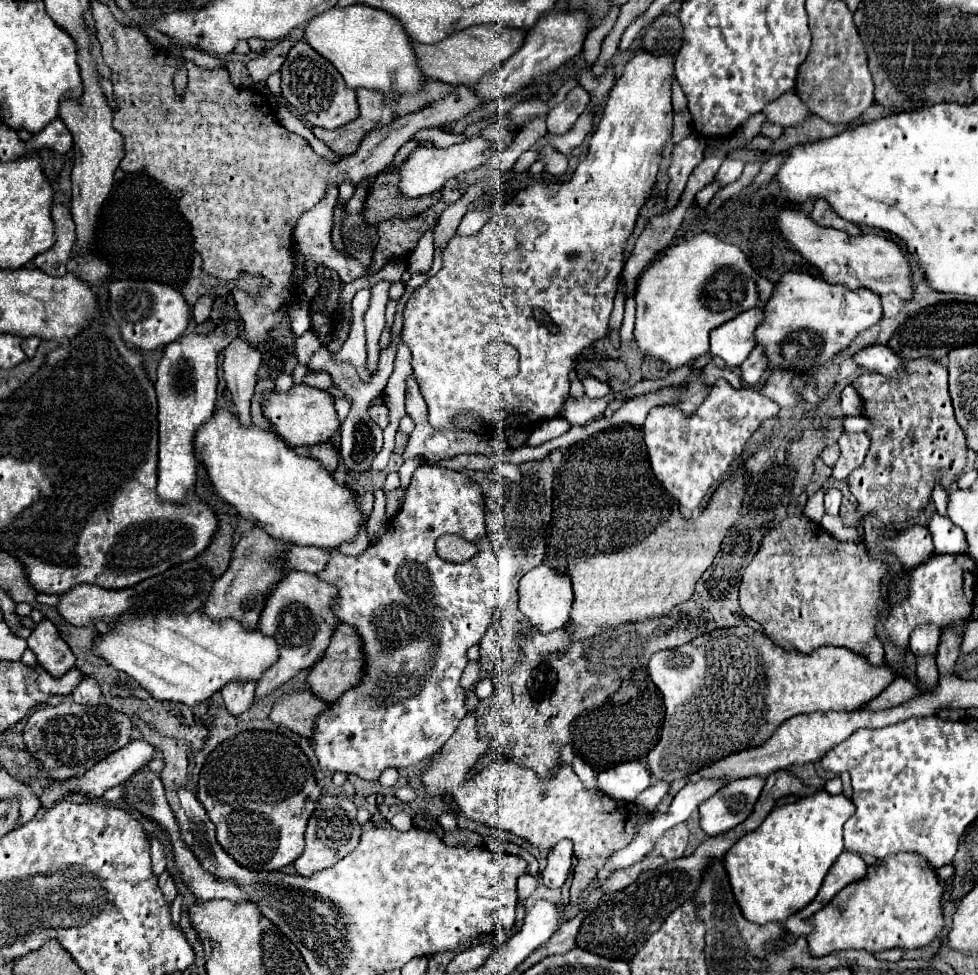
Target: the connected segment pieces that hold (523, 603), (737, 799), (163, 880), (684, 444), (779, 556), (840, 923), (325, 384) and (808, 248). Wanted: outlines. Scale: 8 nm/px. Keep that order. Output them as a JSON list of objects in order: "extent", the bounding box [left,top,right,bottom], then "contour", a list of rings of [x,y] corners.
[{"extent":[518,564,574,634],"contour":[[[540,564],[522,576],[518,592],[520,592],[518,608],[528,618],[532,628],[536,628],[540,634],[548,634],[552,630],[564,628],[572,608],[572,600],[574,600],[574,592],[572,592],[568,576],[556,574],[556,570],[552,570],[548,564]]]},{"extent":[700,776,764,836],"contour":[[[750,776],[732,780],[714,796],[700,804],[700,826],[708,836],[726,834],[742,824],[754,810],[754,804],[764,788],[764,778]]]},{"extent":[158,870,177,902],"contour":[[[165,870],[158,878],[158,884],[164,894],[164,898],[168,902],[173,902],[177,896],[177,889],[174,882],[174,877],[169,870]]]},{"extent":[642,378,780,520],"contour":[[[718,378],[694,414],[684,414],[680,408],[674,408],[674,406],[656,406],[648,412],[642,432],[644,432],[650,468],[656,476],[656,480],[664,486],[664,490],[680,502],[682,518],[688,520],[694,516],[696,508],[700,506],[702,498],[708,494],[714,480],[722,478],[728,472],[728,468],[732,466],[732,462],[742,454],[742,448],[750,440],[752,432],[766,418],[776,416],[778,410],[780,410],[780,406],[776,402],[772,402],[770,398],[766,398],[764,394],[760,394],[756,388],[738,388],[736,390],[728,384],[728,380]]]},{"extent":[740,516,890,666],"contour":[[[788,516],[762,540],[752,564],[744,570],[740,582],[740,608],[746,616],[760,622],[764,634],[780,648],[810,654],[820,646],[844,646],[864,656],[870,664],[882,666],[884,650],[874,634],[874,624],[880,608],[884,608],[884,594],[888,594],[886,588],[890,582],[884,584],[886,574],[888,566],[872,560],[864,542],[840,542],[808,518]]]},{"extent":[808,856,942,956],"contour":[[[886,856],[868,868],[868,876],[860,884],[850,884],[838,892],[828,906],[808,918],[812,932],[808,934],[808,950],[812,956],[824,956],[836,950],[860,948],[882,952],[888,948],[922,948],[930,944],[942,930],[942,884],[932,868],[920,868],[920,856]]]},{"extent":[304,372,336,390],"contour":[[[316,372],[316,374],[306,374],[306,378],[304,378],[304,382],[308,384],[308,386],[312,386],[312,388],[318,388],[318,390],[332,390],[332,388],[336,388],[332,382],[332,376],[330,374],[326,374],[326,372]]]},{"extent":[778,208,912,300],"contour":[[[780,208],[778,210],[778,228],[780,228],[782,240],[786,242],[786,246],[796,250],[810,264],[818,266],[822,272],[822,278],[828,284],[842,284],[842,286],[848,286],[850,290],[868,288],[878,296],[894,292],[902,300],[912,296],[910,264],[892,240],[878,236],[878,234],[850,236],[836,228],[824,228],[824,226],[816,224],[804,208],[802,210]]]}]

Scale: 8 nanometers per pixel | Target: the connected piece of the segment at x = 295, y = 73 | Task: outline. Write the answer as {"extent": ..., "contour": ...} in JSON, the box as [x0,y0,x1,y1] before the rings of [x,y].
{"extent":[280,40,358,130],"contour":[[[300,40],[290,48],[280,72],[282,96],[290,102],[292,108],[296,108],[300,118],[304,118],[308,124],[334,130],[358,116],[356,92],[344,84],[342,74],[324,56],[320,56],[306,40]]]}

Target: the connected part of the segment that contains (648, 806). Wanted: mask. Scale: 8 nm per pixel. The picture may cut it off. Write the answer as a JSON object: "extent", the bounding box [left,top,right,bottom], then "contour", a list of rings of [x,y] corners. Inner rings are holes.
{"extent":[640,782,670,812],"contour":[[[656,782],[656,784],[652,784],[648,790],[644,790],[642,796],[640,796],[640,802],[642,802],[644,810],[646,810],[646,812],[654,812],[656,806],[658,806],[658,802],[660,802],[660,800],[664,798],[664,794],[668,792],[668,788],[670,788],[668,782]]]}

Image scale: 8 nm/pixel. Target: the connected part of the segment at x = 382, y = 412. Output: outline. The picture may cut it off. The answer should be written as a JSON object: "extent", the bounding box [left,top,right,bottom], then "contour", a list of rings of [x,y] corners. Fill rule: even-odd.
{"extent":[368,406,388,428],"contour":[[[370,406],[368,414],[370,414],[370,420],[376,422],[380,428],[388,426],[388,408],[386,406]]]}

